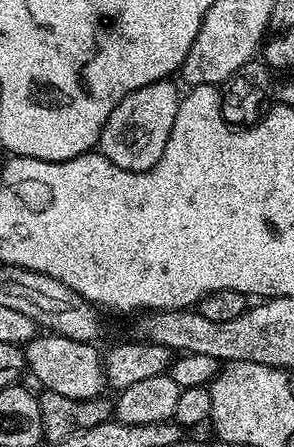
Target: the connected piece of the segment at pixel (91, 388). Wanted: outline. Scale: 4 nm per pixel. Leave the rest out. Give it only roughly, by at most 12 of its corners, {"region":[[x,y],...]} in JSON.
{"region":[[59,333],[24,344],[47,392],[93,399],[104,387],[89,342]]}

